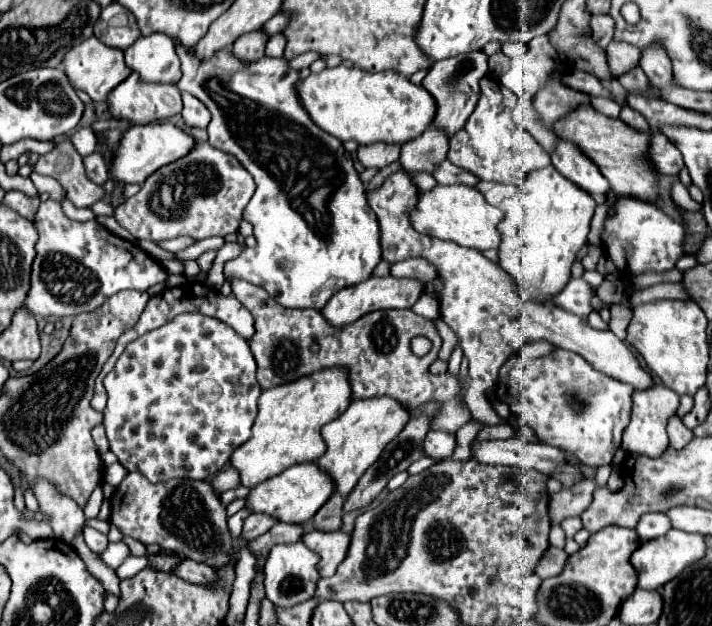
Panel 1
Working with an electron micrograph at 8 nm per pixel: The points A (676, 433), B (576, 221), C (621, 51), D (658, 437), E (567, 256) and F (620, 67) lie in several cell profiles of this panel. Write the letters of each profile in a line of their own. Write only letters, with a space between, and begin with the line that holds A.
A
B E
C F
D

